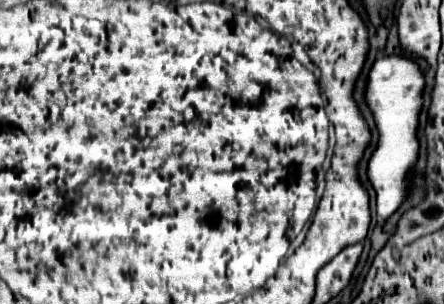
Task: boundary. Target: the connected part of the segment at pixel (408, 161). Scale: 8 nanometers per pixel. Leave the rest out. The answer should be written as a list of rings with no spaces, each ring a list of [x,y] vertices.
[[[380,55],[376,57],[374,65],[370,67],[370,75],[366,79],[366,91],[364,99],[366,105],[374,105],[374,123],[380,133],[378,145],[370,155],[368,161],[368,181],[376,191],[376,209],[378,217],[386,219],[390,217],[398,205],[404,201],[404,195],[408,191],[406,173],[414,165],[418,157],[418,139],[416,139],[416,127],[418,127],[418,113],[422,107],[422,89],[424,89],[424,75],[418,69],[418,65],[406,57],[398,55]]]

